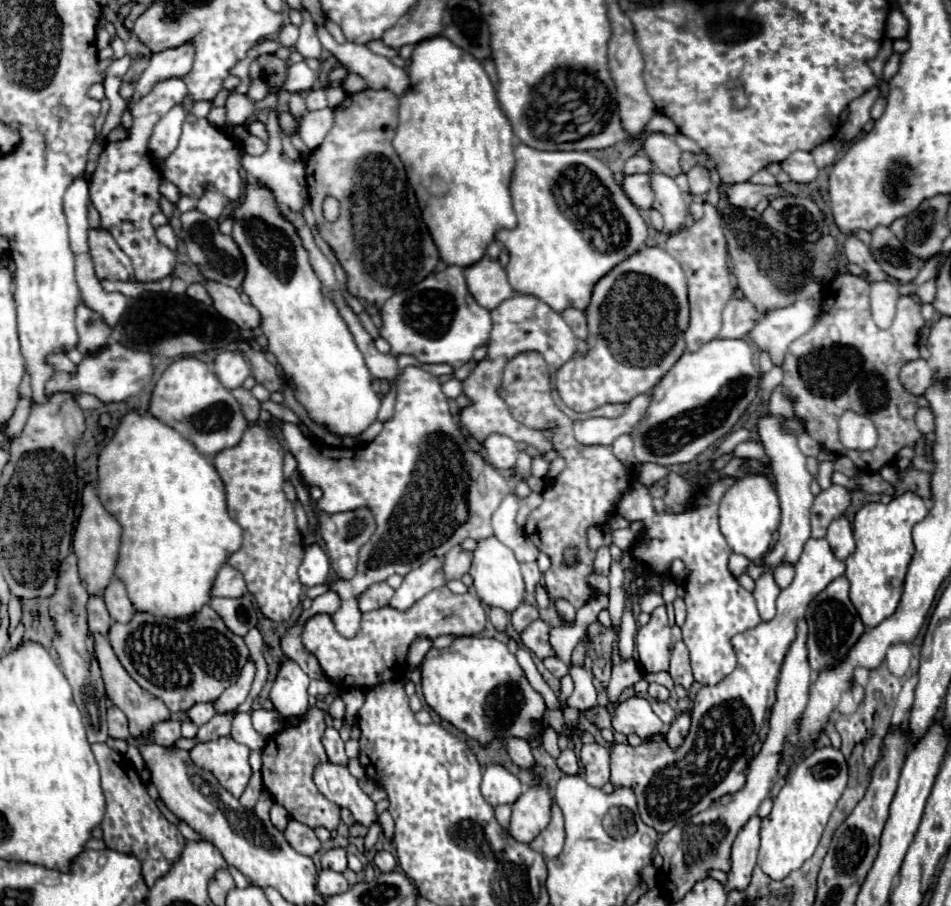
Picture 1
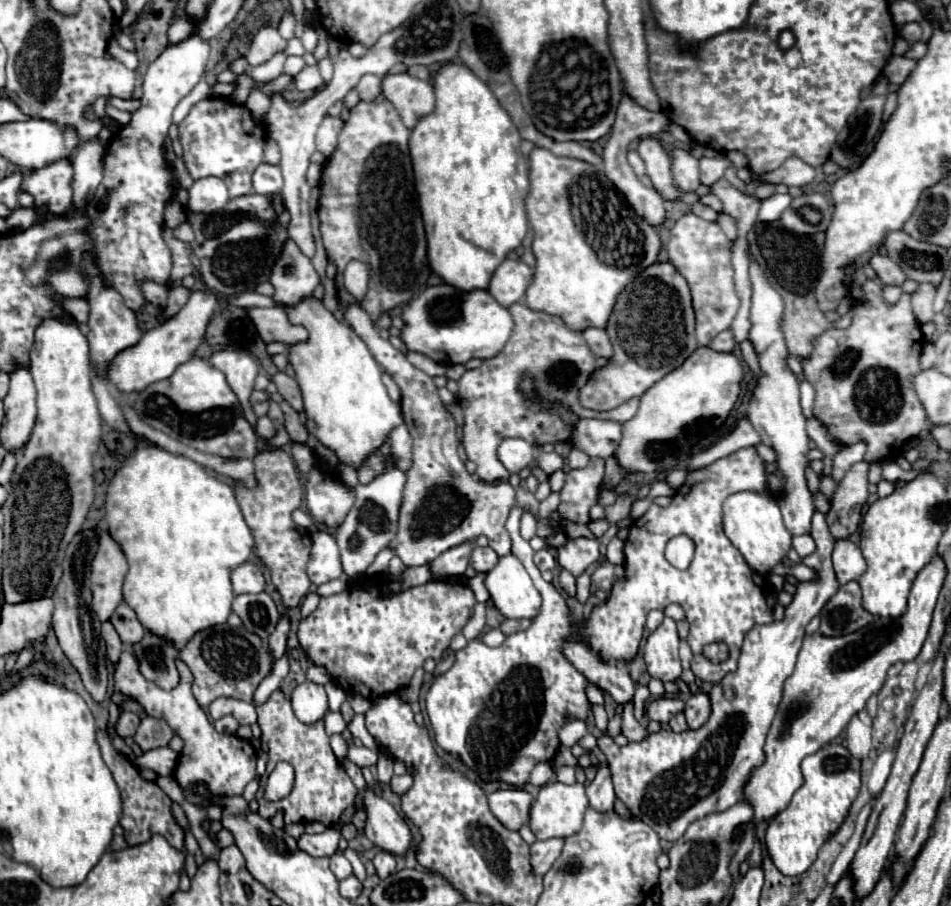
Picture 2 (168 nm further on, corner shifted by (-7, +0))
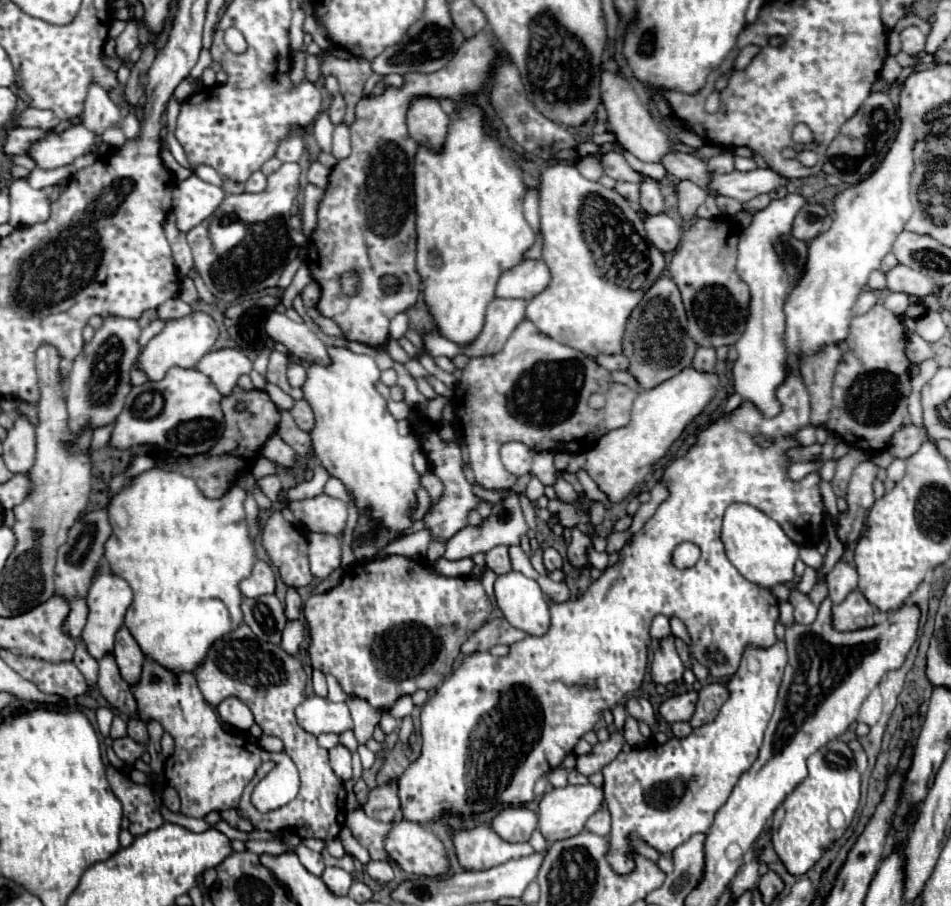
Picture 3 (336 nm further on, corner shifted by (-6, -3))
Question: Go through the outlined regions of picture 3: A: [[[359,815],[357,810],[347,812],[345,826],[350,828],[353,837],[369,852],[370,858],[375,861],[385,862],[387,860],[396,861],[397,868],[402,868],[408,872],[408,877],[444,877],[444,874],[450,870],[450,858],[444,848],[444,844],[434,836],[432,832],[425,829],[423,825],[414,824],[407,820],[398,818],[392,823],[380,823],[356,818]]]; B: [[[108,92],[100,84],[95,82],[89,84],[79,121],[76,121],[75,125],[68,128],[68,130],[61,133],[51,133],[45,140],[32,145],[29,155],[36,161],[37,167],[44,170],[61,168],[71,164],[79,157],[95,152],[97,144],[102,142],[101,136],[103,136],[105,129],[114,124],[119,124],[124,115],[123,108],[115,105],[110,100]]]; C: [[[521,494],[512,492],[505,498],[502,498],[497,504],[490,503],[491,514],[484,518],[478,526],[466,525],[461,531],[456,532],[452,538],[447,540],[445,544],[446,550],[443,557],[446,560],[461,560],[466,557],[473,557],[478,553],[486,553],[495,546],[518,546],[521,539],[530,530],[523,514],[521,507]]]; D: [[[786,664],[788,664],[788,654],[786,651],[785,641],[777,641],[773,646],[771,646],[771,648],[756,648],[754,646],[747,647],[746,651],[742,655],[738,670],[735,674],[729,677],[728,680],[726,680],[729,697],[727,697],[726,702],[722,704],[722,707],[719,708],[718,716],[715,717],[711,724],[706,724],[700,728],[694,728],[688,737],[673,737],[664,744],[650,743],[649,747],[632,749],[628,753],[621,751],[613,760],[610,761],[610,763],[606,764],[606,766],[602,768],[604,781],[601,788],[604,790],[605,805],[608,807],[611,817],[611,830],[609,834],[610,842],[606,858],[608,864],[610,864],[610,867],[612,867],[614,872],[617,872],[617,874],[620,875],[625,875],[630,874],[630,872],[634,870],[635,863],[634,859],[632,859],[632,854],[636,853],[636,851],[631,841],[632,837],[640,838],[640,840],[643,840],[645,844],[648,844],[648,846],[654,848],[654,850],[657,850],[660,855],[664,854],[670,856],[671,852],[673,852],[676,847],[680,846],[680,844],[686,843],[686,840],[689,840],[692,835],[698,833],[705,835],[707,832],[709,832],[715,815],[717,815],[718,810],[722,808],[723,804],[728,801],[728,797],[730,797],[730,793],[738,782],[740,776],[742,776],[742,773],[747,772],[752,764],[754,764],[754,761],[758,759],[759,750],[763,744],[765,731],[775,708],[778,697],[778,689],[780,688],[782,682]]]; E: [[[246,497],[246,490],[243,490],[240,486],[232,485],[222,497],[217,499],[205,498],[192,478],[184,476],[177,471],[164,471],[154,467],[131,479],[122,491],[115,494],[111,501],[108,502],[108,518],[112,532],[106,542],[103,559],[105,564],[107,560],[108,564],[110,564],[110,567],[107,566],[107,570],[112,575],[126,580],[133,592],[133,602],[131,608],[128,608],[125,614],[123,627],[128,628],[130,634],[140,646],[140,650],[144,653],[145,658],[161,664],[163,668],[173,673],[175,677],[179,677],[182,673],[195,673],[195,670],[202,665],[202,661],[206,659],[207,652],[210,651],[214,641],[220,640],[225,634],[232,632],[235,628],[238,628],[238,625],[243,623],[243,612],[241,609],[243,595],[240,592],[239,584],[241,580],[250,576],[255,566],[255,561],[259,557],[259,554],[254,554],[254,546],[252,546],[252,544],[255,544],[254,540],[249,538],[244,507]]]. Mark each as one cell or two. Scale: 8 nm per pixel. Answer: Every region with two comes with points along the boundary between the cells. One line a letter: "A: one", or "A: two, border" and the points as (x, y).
A: two, border (396, 821), (384, 839), (384, 847), (389, 859)
B: two, border (78, 121), (83, 123), (94, 134), (96, 144)
C: one
D: one
E: one

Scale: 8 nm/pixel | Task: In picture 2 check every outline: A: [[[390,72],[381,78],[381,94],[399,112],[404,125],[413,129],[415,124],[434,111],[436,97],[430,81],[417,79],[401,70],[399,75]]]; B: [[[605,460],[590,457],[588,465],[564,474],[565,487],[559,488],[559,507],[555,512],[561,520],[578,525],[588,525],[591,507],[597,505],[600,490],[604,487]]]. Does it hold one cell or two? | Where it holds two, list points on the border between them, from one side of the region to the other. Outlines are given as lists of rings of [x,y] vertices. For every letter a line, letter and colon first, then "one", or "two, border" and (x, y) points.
A: one
B: one

